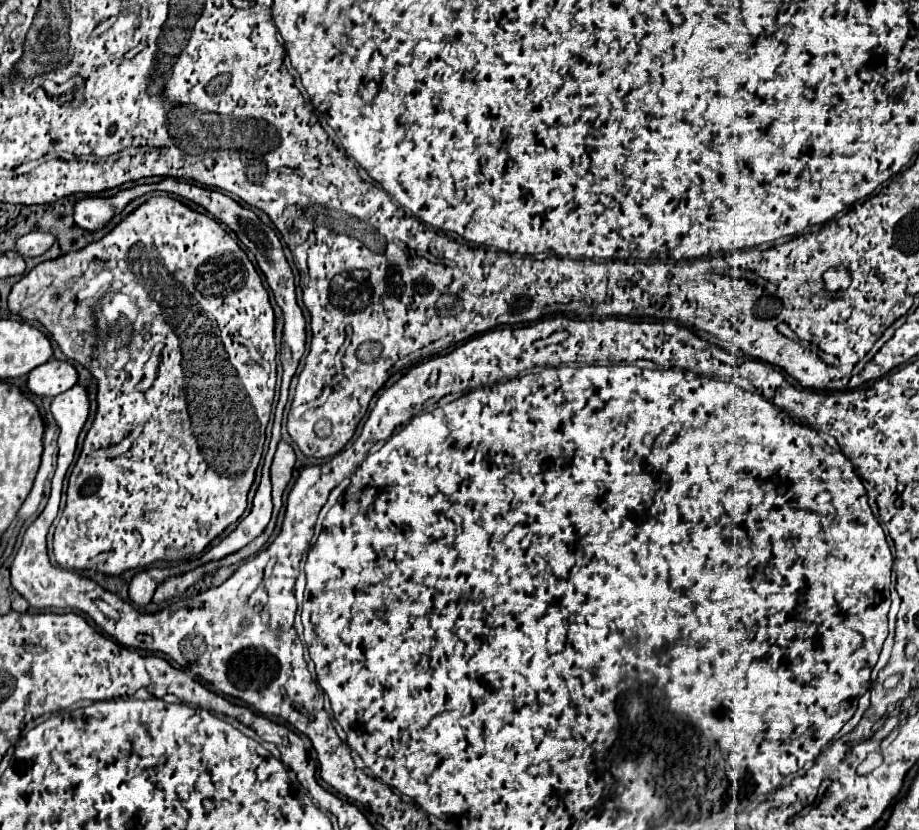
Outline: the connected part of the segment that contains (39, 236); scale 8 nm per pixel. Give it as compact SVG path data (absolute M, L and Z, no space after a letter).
M40 230L30 232L30 234L24 234L22 238L18 238L16 250L22 256L40 256L52 246L52 240L54 240L52 234L46 234L46 232L40 232Z

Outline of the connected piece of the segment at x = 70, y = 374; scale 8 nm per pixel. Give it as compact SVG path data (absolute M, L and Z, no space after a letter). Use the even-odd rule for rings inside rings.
M52 360L46 364L40 364L40 368L34 368L28 374L28 390L40 398L46 396L58 396L60 392L66 392L68 388L72 388L78 380L78 374L74 370L74 366L70 366L68 362L62 360Z

